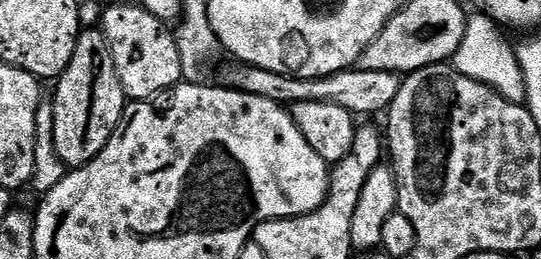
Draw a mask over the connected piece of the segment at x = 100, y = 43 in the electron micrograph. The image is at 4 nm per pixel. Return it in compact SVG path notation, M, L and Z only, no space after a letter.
M81 29L78 44L74 48L74 56L70 56L70 64L60 74L55 86L56 95L51 95L50 98L54 112L54 148L64 161L65 167L84 166L90 160L94 160L94 156L98 156L98 152L102 152L102 148L106 148L110 136L122 120L126 105L122 80L118 76L118 68L114 64L114 56L110 52L110 44L103 29Z

